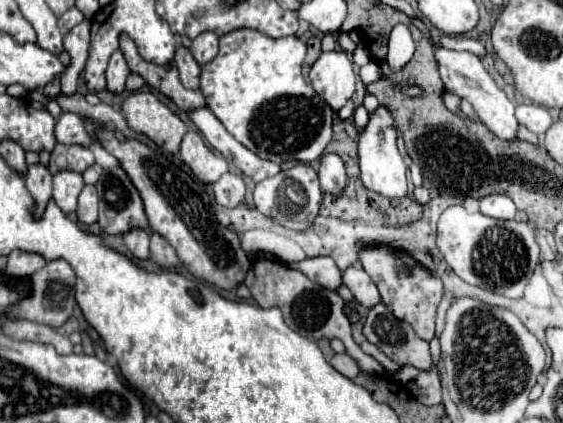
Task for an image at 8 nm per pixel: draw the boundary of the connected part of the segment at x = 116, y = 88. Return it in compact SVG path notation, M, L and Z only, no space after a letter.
M116 51L112 57L110 57L110 63L108 63L108 71L106 71L106 77L108 77L108 91L112 93L120 93L124 91L124 83L126 83L126 77L130 75L130 69L126 65L126 59L120 51Z

